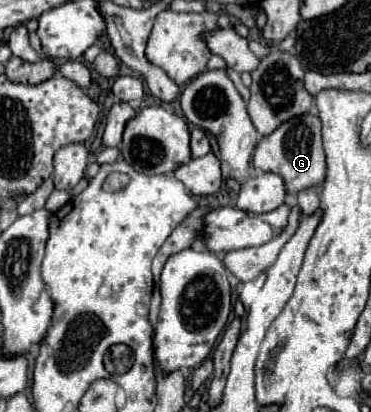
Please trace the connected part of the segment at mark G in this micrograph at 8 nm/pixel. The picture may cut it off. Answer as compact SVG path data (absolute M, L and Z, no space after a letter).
M305 114L281 124L273 134L261 138L255 154L253 166L263 172L275 172L285 180L287 194L297 194L307 188L321 188L325 180L325 152L321 142L321 120L313 114Z

